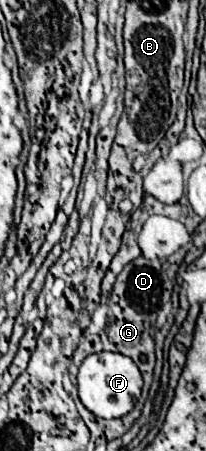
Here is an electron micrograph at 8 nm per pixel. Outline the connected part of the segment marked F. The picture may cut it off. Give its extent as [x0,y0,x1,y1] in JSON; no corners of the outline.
[77,351,143,419]

